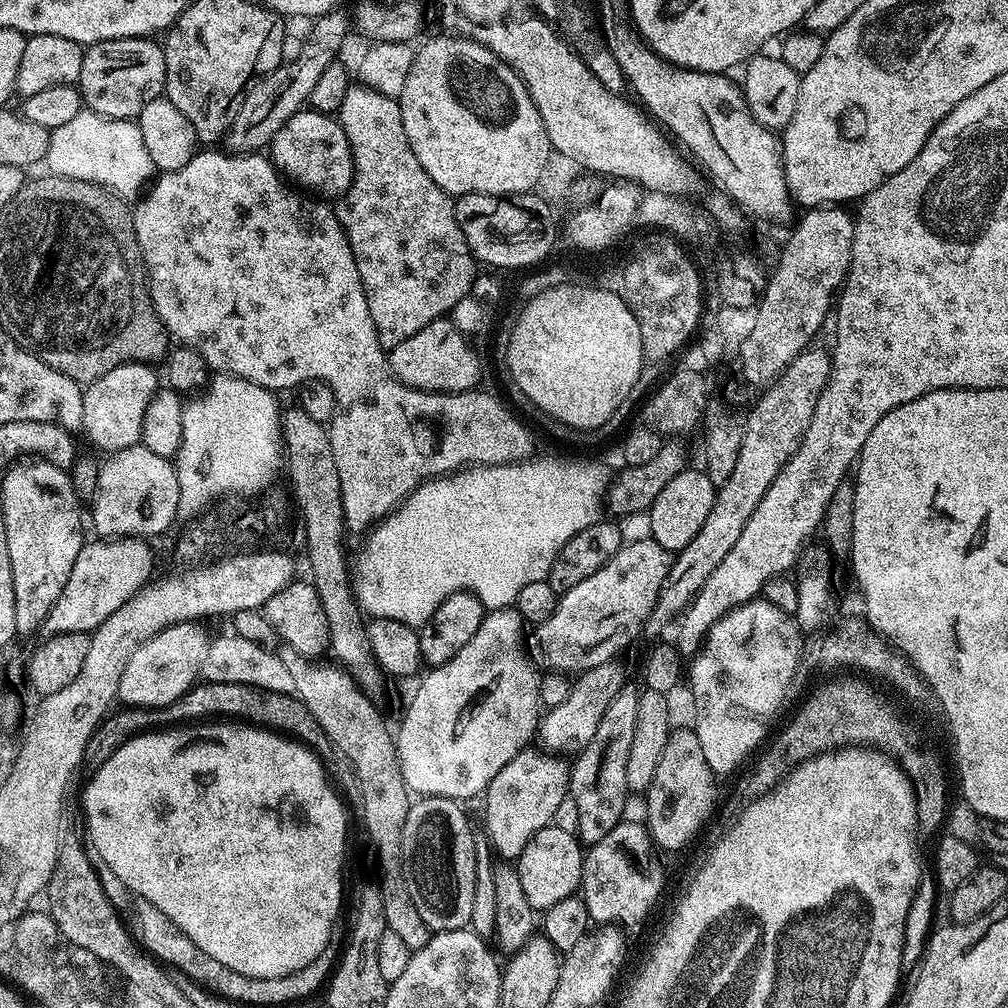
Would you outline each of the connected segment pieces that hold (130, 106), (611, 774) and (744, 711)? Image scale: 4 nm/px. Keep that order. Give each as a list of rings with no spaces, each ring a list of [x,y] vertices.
[[[135,36],[103,40],[85,47],[78,87],[87,111],[96,112],[107,120],[136,120],[146,102],[165,95],[166,58],[163,47],[154,41]]]
[[[624,686],[598,722],[594,737],[575,755],[569,769],[570,798],[578,806],[577,837],[583,845],[591,846],[602,840],[623,821],[626,794],[629,793],[625,768],[637,728],[639,689]]]
[[[757,598],[738,605],[718,622],[714,622],[700,645],[700,651],[691,657],[692,669],[687,669],[686,684],[688,680],[692,687],[692,704],[696,707],[694,731],[702,745],[702,755],[706,757],[706,762],[710,762],[710,770],[717,777],[724,778],[727,772],[734,771],[752,751],[755,753],[765,743],[764,735],[767,734],[776,711],[783,706],[784,695],[787,694],[788,687],[796,676],[796,667],[800,664],[800,637],[801,628],[789,613]]]

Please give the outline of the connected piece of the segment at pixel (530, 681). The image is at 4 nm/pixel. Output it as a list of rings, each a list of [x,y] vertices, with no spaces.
[[[515,607],[485,611],[474,638],[470,638],[450,662],[433,667],[419,677],[420,685],[404,712],[400,732],[398,728],[394,736],[402,778],[409,793],[420,798],[445,796],[457,802],[465,802],[471,796],[479,797],[488,791],[494,774],[533,743],[532,735],[533,738],[537,735],[542,719],[538,698],[541,673],[536,672],[524,649],[524,628],[526,621]]]

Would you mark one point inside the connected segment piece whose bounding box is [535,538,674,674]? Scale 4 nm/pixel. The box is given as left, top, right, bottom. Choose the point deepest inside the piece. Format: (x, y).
(594, 621)

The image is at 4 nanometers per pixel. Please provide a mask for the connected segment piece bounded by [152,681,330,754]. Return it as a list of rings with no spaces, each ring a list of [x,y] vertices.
[[[205,681],[197,683],[167,708],[152,710],[152,726],[178,724],[182,721],[201,719],[204,714],[224,714],[226,718],[239,718],[244,722],[259,722],[265,729],[275,730],[289,738],[303,742],[317,753],[324,754],[330,748],[328,735],[318,726],[314,714],[306,710],[300,699],[290,692],[267,692],[245,684]]]

